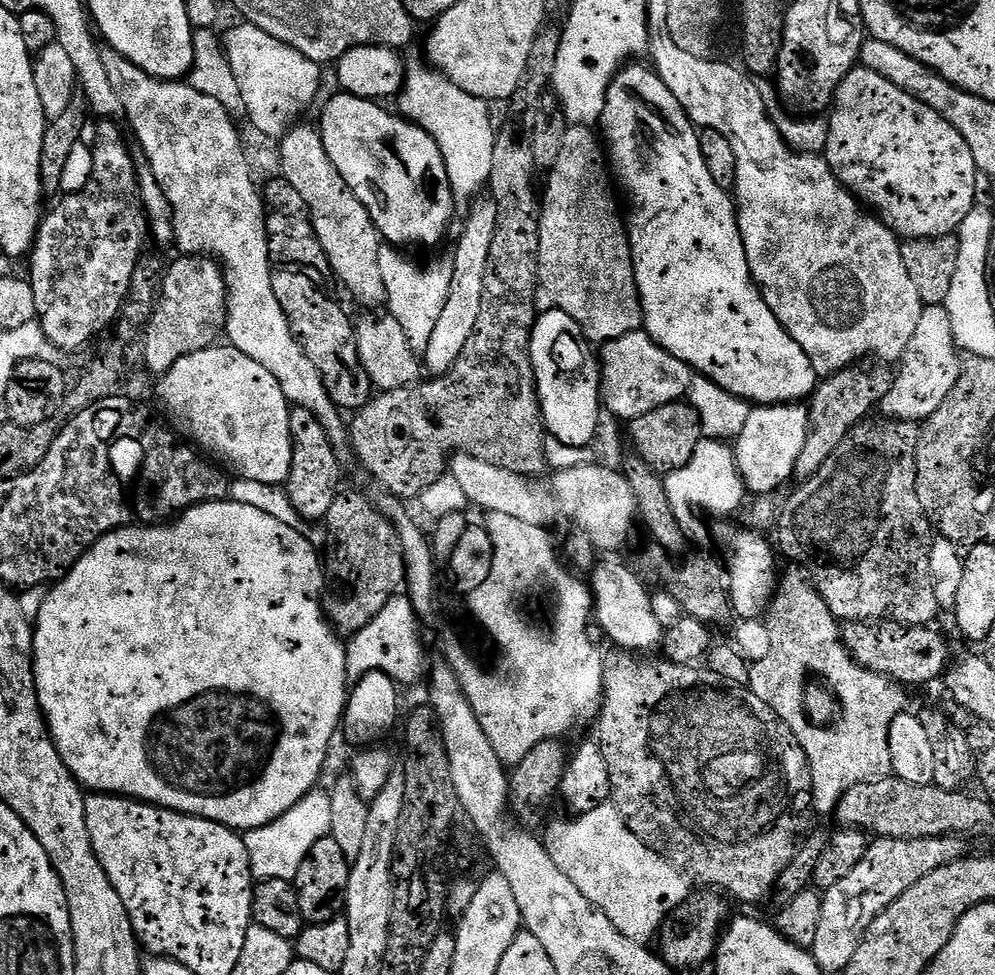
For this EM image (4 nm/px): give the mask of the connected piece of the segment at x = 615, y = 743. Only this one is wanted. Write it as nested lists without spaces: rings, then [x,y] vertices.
[[[612,650],[612,653],[609,651],[604,657],[604,690],[602,693],[602,703],[599,705],[599,708],[601,708],[598,743],[602,754],[606,758],[606,766],[610,766],[610,786],[612,787],[611,803],[615,804],[616,808],[620,811],[630,831],[634,833],[647,848],[654,850],[662,858],[666,858],[676,869],[684,873],[689,881],[695,882],[695,880],[697,880],[697,882],[700,883],[697,885],[707,886],[712,890],[719,890],[721,893],[731,897],[733,901],[735,901],[734,899],[741,900],[744,904],[756,904],[759,900],[767,901],[769,897],[771,897],[772,887],[778,882],[778,874],[782,874],[782,870],[786,870],[786,866],[790,866],[790,858],[794,858],[794,854],[800,848],[802,837],[805,835],[804,815],[810,812],[812,808],[812,775],[810,774],[808,759],[802,750],[802,746],[798,742],[798,738],[792,733],[790,726],[786,726],[786,722],[782,722],[782,718],[780,718],[778,714],[774,714],[774,710],[766,706],[766,702],[762,702],[762,698],[758,698],[758,694],[754,694],[751,688],[747,686],[729,686],[721,676],[714,674],[711,668],[707,666],[673,664],[672,661],[667,658],[659,658],[660,660],[644,659],[648,658],[641,658],[639,655],[633,654],[628,650]]]

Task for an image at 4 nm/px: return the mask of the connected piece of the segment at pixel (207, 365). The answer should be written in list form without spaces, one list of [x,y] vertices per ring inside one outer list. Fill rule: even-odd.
[[[231,346],[220,347],[178,358],[178,362],[159,377],[156,396],[164,403],[175,427],[185,437],[193,436],[188,438],[209,457],[225,460],[220,462],[233,473],[236,471],[239,479],[283,485],[292,466],[292,408],[286,394],[282,394],[278,378],[254,362],[254,358],[246,358],[246,354]]]

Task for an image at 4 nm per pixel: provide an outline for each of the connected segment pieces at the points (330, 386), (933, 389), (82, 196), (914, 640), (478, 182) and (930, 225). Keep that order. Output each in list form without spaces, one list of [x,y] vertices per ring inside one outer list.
[[[292,266],[277,267],[272,274],[274,298],[278,298],[278,306],[282,306],[286,322],[294,338],[304,347],[306,358],[318,366],[322,382],[336,407],[341,410],[365,408],[374,395],[374,389],[370,374],[366,374],[366,366],[362,366],[353,317],[348,317],[320,289],[319,282],[312,276],[315,275],[308,270],[297,270]]]
[[[943,304],[925,307],[918,320],[918,330],[914,332],[910,346],[906,346],[903,360],[899,361],[894,386],[880,403],[879,411],[890,420],[923,422],[935,414],[942,402],[946,402],[961,371],[962,356],[956,347],[950,314]]]
[[[100,128],[96,132],[96,144],[91,145],[94,154],[94,174],[81,192],[63,197],[64,201],[40,221],[40,231],[32,246],[32,274],[38,322],[45,334],[65,353],[71,354],[88,344],[99,332],[104,332],[121,315],[128,298],[130,282],[134,278],[136,263],[145,251],[144,239],[149,239],[148,216],[144,211],[140,183],[136,173],[137,161],[132,160],[124,145],[124,136],[116,128]]]
[[[893,620],[848,622],[843,625],[842,639],[852,659],[871,672],[887,676],[901,686],[939,681],[949,667],[948,644],[935,632],[935,627],[913,628]]]
[[[427,62],[407,65],[404,86],[398,93],[399,100],[399,115],[426,130],[426,134],[438,142],[457,201],[477,199],[487,189],[490,166],[494,166],[494,142],[498,128],[495,123],[492,125],[489,101],[466,94],[462,86],[456,86]]]
[[[863,66],[853,68],[852,72],[846,74],[846,78],[838,86],[828,120],[828,141],[822,155],[832,168],[832,173],[840,179],[840,185],[848,189],[857,200],[867,205],[891,232],[896,233],[897,237],[903,238],[905,241],[936,239],[939,236],[951,236],[959,233],[966,214],[970,214],[970,210],[977,207],[975,174],[978,169],[974,162],[974,154],[970,154],[970,146],[966,146],[966,138],[962,138],[962,134],[958,134],[958,130],[954,130],[954,126],[950,126],[950,122],[946,122],[946,118],[942,118],[942,114],[938,114],[934,110],[930,110],[930,106],[918,102],[918,98],[906,94],[906,90],[898,90],[898,86],[894,86],[894,82],[882,78],[882,74],[876,74],[869,68]]]

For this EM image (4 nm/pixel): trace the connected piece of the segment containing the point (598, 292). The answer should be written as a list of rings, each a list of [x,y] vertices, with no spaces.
[[[583,124],[569,126],[562,142],[562,154],[558,154],[558,162],[547,169],[548,181],[542,184],[540,205],[538,266],[540,284],[543,291],[545,288],[552,295],[551,303],[570,314],[574,322],[578,322],[585,340],[593,345],[603,346],[614,338],[641,331],[644,327],[644,307],[634,274],[628,226],[625,217],[620,217],[620,212],[616,209],[616,196],[612,193],[614,180],[610,175],[610,161],[601,137],[592,132],[595,131]]]

